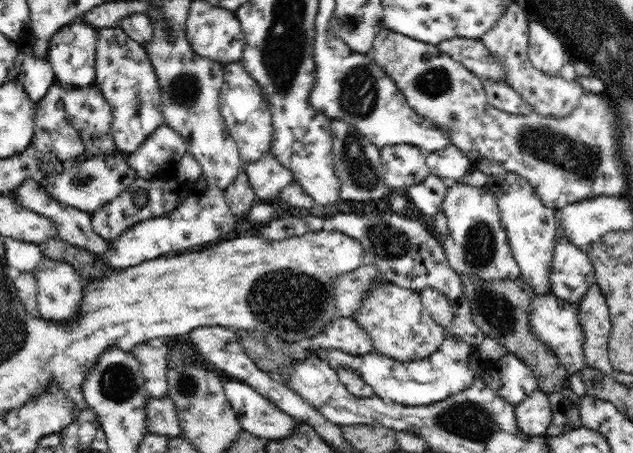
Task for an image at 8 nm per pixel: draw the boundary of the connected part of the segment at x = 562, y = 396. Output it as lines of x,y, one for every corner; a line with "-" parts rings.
568,387
562,391
546,393
546,396
553,415
545,430
547,437
558,436
583,426
579,414
581,396

